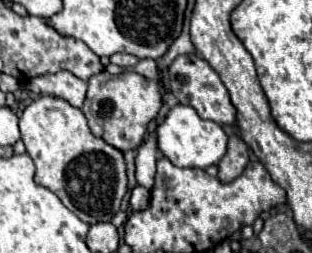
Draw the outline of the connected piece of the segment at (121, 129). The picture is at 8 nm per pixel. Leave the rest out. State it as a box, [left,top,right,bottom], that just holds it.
[81,70,163,152]

